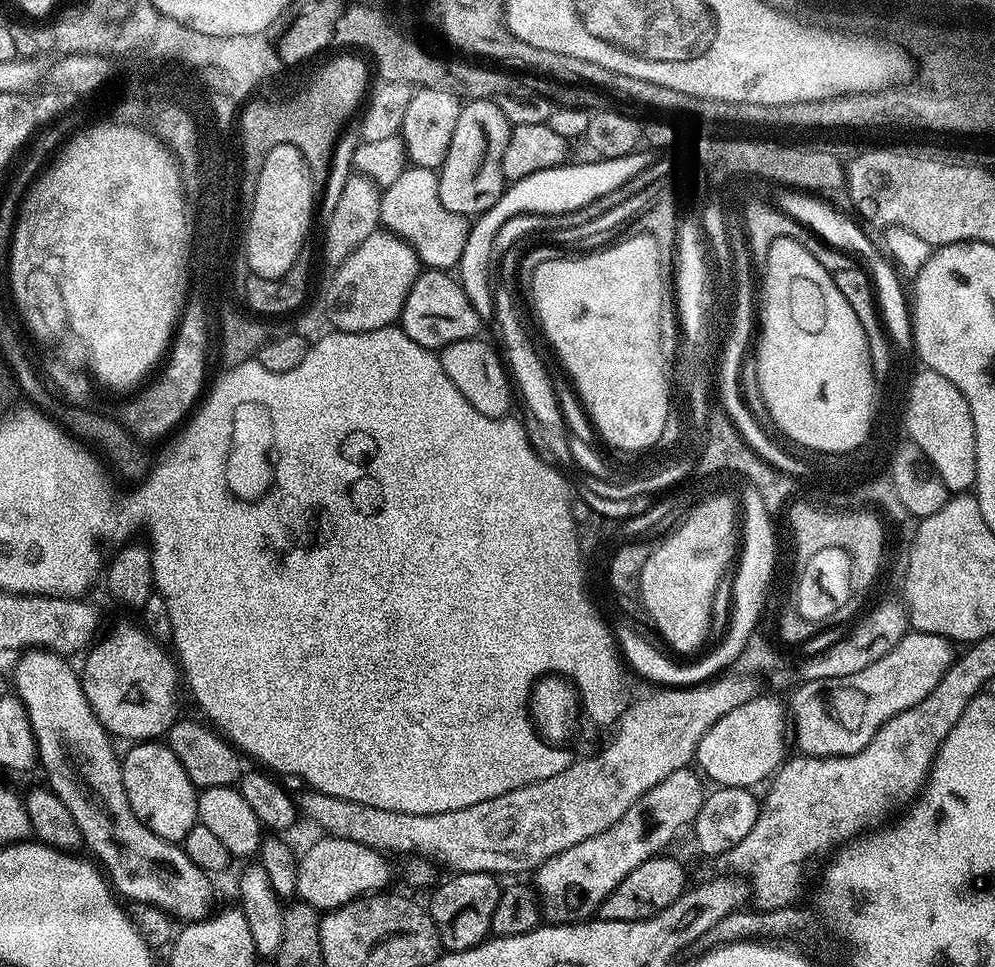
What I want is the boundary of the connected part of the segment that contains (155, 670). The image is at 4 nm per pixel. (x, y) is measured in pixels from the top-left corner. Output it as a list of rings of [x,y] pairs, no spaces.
[[[136,624],[118,625],[83,657],[80,685],[109,734],[127,742],[152,742],[167,734],[178,719],[180,696],[176,691],[182,688],[182,672],[170,652],[168,657],[167,647]]]

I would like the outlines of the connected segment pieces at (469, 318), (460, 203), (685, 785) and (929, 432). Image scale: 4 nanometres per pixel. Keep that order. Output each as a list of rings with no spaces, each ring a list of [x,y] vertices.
[[[424,270],[417,275],[404,303],[404,309],[400,312],[398,324],[409,340],[433,350],[445,348],[454,342],[471,340],[482,327],[481,318],[474,310],[459,279],[444,270]]]
[[[471,99],[461,107],[450,148],[438,170],[439,198],[446,210],[466,217],[477,216],[498,200],[506,187],[501,160],[511,125],[493,100]]]
[[[691,767],[674,770],[674,774],[662,778],[658,786],[646,790],[614,826],[602,830],[602,834],[594,834],[594,838],[586,838],[586,842],[578,842],[578,846],[562,850],[562,854],[535,869],[534,886],[541,896],[547,919],[549,916],[552,924],[570,924],[595,917],[602,902],[630,870],[638,870],[651,856],[661,855],[684,827],[685,831],[695,824],[706,795],[703,783],[701,773]]]
[[[920,370],[917,376],[906,415],[909,436],[921,447],[922,454],[926,454],[949,493],[967,493],[976,483],[976,435],[970,406],[966,398],[962,398],[958,386],[942,378],[942,374]]]

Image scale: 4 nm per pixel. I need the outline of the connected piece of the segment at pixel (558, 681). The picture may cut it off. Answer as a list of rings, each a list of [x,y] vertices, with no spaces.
[[[549,669],[536,674],[532,684],[529,684],[527,698],[523,711],[529,731],[542,740],[551,749],[551,753],[565,757],[569,765],[577,760],[587,760],[593,755],[601,743],[600,735],[613,727],[611,722],[590,710],[587,699],[580,694],[578,686],[568,675],[561,674],[558,670]]]

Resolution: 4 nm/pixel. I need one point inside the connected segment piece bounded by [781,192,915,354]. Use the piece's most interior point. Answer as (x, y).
(835, 229)

